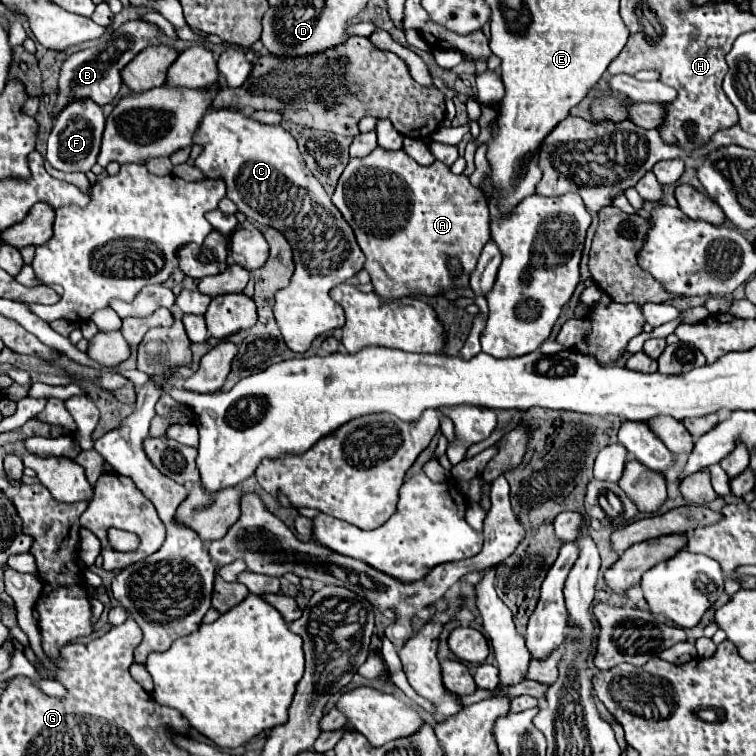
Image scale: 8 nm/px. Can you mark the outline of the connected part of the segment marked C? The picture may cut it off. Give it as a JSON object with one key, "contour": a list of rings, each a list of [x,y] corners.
{"contour":[[[210,107],[202,117],[198,129],[194,131],[192,143],[198,143],[202,147],[202,153],[196,159],[196,167],[210,179],[222,179],[226,183],[226,195],[238,205],[238,211],[242,211],[250,221],[270,225],[282,231],[290,241],[296,271],[290,279],[290,285],[276,291],[274,319],[288,349],[294,353],[306,353],[316,337],[340,329],[344,323],[344,311],[336,301],[332,301],[330,289],[348,281],[364,267],[364,255],[356,243],[350,225],[338,213],[328,193],[322,189],[320,181],[306,167],[294,137],[280,125],[258,123],[256,119],[246,117],[238,109]]]}

